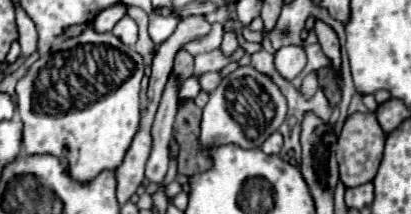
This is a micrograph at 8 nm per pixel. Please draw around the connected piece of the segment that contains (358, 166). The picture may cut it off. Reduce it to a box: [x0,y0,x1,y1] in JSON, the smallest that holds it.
[337,112,385,188]

